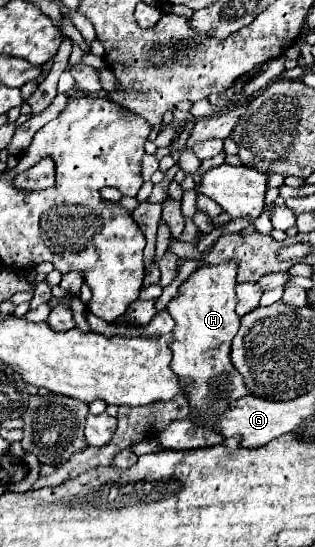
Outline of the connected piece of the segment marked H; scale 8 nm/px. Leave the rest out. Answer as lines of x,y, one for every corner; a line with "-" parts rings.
237,262
201,266
179,286
181,296
173,298
167,306
175,320
173,342
169,344
173,352
171,370
181,380
185,398
191,406
191,416
209,416
209,424
217,424
217,412
221,412
221,408
233,408
235,400
251,394
243,376
231,362
231,342
241,324
241,318
235,312
235,274

